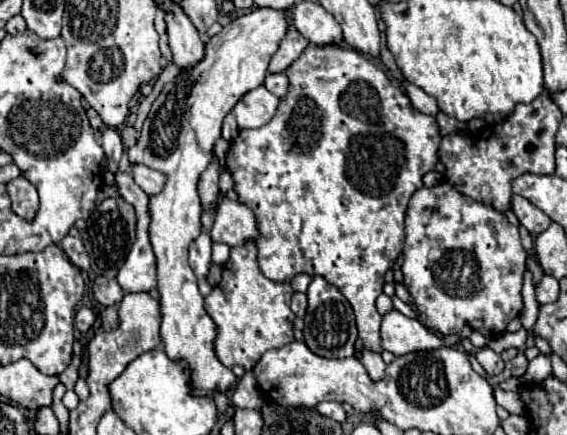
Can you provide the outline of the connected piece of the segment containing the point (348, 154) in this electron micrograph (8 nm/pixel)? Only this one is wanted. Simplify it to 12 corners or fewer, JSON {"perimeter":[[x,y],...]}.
{"perimeter":[[307,47],[231,143],[267,279],[375,299],[439,163],[435,117]]}

